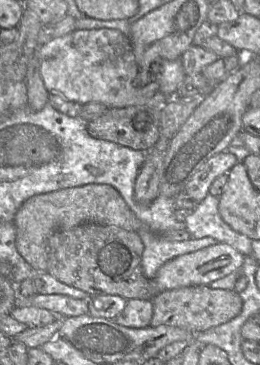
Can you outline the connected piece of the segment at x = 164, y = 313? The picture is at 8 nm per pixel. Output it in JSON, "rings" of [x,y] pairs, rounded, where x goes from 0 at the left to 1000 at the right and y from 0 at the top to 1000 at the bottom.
{"rings":[[[792,784],[696,786],[604,803],[585,816],[588,863],[577,896],[642,890],[762,912],[862,888],[915,866],[935,825],[900,795],[815,792]]]}

